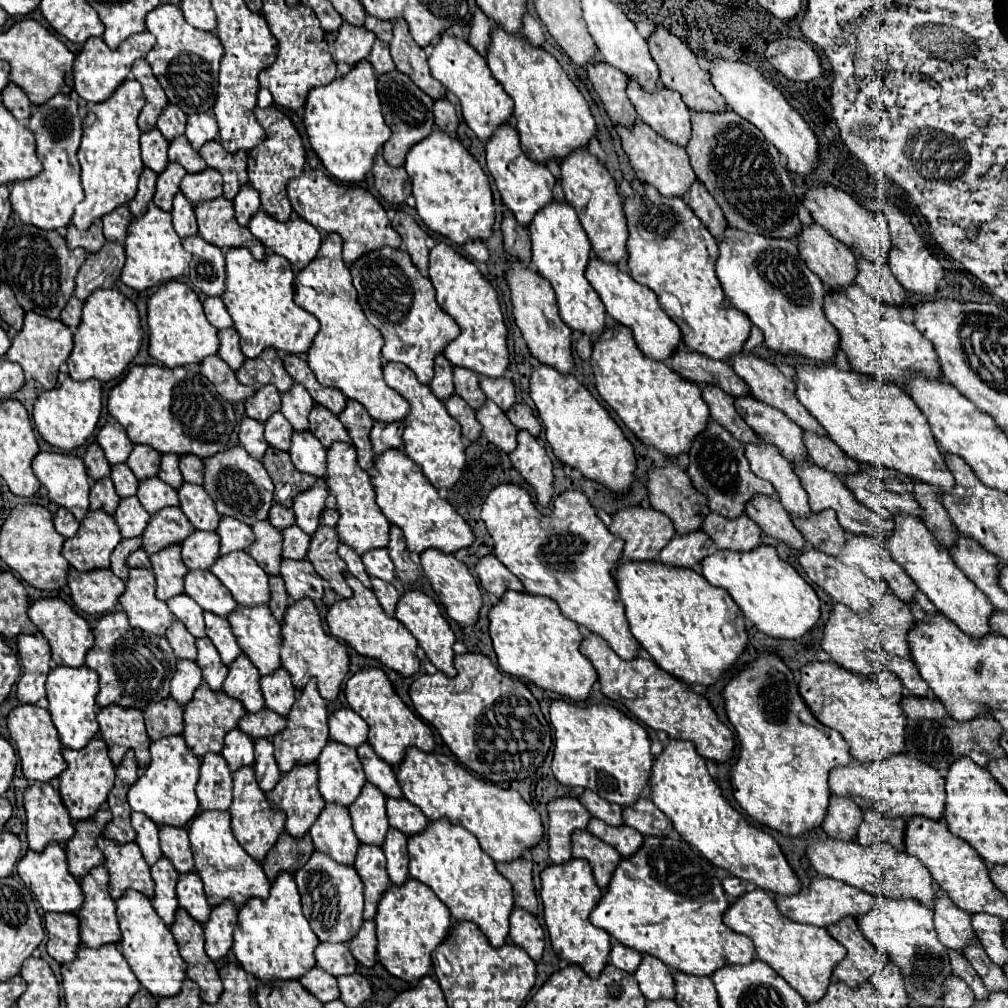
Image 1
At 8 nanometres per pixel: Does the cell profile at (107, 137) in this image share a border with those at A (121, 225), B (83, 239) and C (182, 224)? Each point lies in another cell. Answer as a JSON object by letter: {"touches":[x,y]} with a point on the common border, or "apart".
{"A":{"touches":[112,210]},"B":{"touches":[84,229]},"C":"apart"}

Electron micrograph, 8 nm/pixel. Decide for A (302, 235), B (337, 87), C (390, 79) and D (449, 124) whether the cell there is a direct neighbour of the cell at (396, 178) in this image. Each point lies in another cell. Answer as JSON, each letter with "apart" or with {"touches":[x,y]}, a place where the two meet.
{"A":"apart","B":{"touches":[373,161]},"C":{"touches":[389,163]},"D":"apart"}

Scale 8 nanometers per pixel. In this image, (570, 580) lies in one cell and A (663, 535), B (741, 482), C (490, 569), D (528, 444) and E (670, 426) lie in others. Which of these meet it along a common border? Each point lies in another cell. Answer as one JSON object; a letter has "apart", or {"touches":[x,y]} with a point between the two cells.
{"A":{"touches":[618,537]},"B":"apart","C":{"touches":[509,570]},"D":{"touches":[537,502]},"E":"apart"}

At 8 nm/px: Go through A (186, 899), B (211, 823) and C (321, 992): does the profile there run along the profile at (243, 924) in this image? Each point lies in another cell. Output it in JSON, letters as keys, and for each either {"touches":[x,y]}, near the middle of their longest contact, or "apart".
{"A":"apart","B":{"touches":[258,896]},"C":{"touches":[306,972]}}

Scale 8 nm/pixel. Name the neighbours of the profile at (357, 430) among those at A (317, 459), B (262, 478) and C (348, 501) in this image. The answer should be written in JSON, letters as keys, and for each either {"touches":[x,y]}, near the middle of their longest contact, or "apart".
{"A":"apart","B":"apart","C":{"touches":[357,461]}}

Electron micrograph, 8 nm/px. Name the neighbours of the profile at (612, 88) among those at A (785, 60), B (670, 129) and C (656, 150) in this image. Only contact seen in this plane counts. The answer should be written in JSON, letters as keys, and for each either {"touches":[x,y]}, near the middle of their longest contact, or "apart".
{"A":"apart","B":{"touches":[629,99]},"C":{"touches":[626,125]}}

